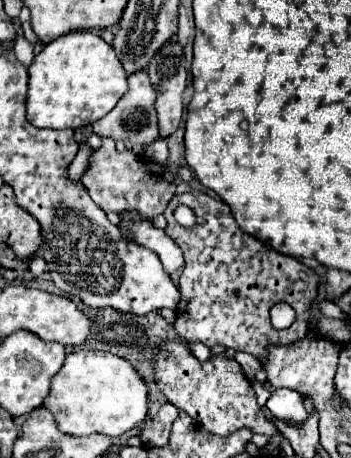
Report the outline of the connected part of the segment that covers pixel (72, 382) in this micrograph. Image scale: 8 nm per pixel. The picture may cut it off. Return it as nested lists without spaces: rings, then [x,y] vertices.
[[[81,350],[67,354],[63,368],[51,378],[51,390],[43,406],[53,414],[63,434],[105,434],[117,438],[145,420],[147,386],[127,360],[107,352]]]

